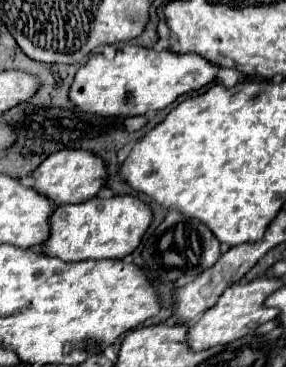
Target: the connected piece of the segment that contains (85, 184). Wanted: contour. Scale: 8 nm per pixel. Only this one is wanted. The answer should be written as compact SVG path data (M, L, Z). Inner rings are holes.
M58 150L46 156L46 160L42 160L42 164L34 168L34 172L30 172L30 178L34 182L32 188L38 194L48 196L48 200L52 200L54 204L76 204L76 202L86 202L100 192L100 188L104 186L106 170L104 170L104 162L96 158L92 152Z

